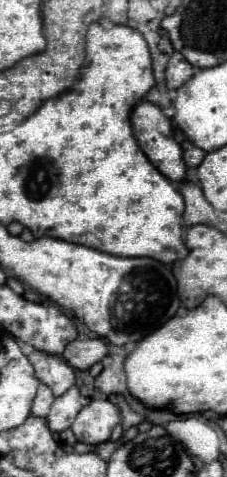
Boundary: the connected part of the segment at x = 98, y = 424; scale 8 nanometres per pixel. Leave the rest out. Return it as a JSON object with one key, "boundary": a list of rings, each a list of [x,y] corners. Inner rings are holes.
{"boundary":[[[93,399],[79,411],[71,429],[77,441],[99,445],[109,441],[111,431],[119,421],[119,409],[109,399]]]}

